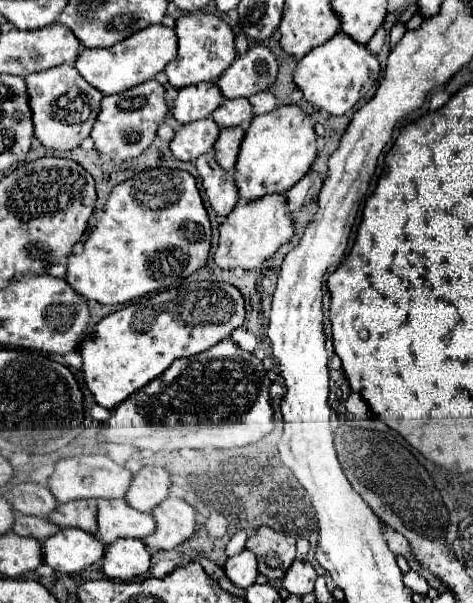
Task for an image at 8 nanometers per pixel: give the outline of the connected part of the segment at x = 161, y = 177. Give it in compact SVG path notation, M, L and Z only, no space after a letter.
M148 169L136 173L132 179L116 185L104 205L104 217L94 225L84 251L70 255L66 263L64 281L86 301L100 305L128 303L146 293L168 289L180 279L190 277L194 271L206 265L210 253L210 221L202 203L196 181L190 173L180 169Z

